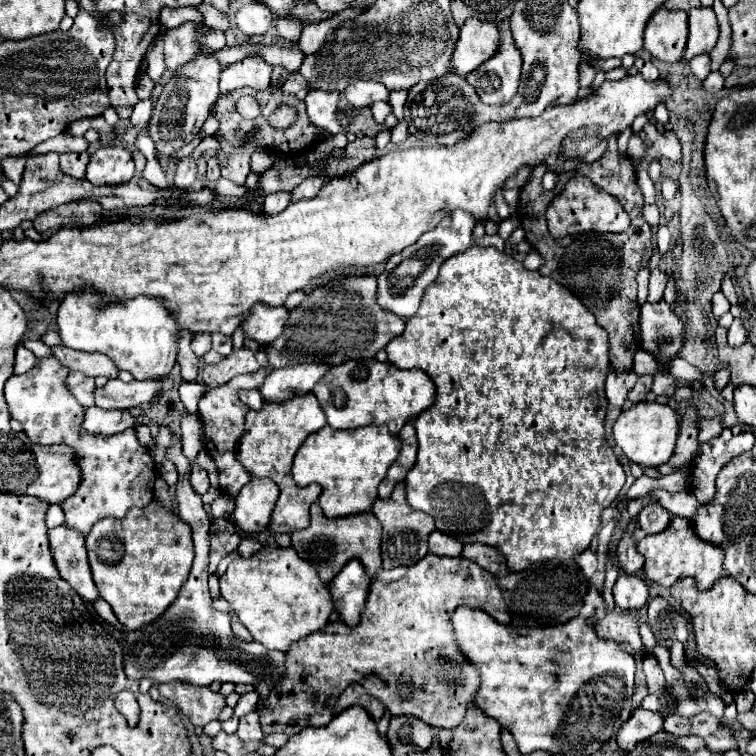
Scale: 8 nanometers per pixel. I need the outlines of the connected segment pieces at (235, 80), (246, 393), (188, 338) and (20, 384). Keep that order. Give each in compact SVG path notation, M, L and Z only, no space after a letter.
M248 56L240 62L230 64L221 72L219 88L221 93L228 93L244 86L258 91L268 88L272 66L260 56Z
M242 390L242 392L240 392L240 400L242 400L250 410L260 410L262 404L264 404L264 400L262 400L262 396L260 396L258 390Z
M180 330L180 334L178 334L178 366L180 366L182 378L188 382L198 376L198 358L194 356L190 342L192 342L192 334L188 330Z
M48 356L38 360L34 368L26 374L10 376L4 394L10 408L10 416L22 424L24 434L32 442L66 444L72 448L72 456L76 456L76 462L80 464L82 484L60 506L66 514L66 526L88 536L88 530L92 530L92 526L102 518L122 518L132 506L146 508L154 498L152 488L158 472L154 470L154 458L150 458L148 448L138 442L136 432L132 428L114 436L84 432L84 408L66 388L68 374L70 370L64 368L60 360Z

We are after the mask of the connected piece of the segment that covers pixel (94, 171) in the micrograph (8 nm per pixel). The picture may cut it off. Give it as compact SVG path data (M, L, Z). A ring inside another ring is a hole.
M104 146L90 156L86 178L96 186L126 184L134 176L132 152L122 146Z

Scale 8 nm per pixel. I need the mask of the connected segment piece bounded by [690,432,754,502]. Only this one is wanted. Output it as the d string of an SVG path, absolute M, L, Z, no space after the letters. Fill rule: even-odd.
M740 432L738 436L732 436L730 442L714 438L700 446L700 456L690 474L690 492L698 498L698 502L714 498L716 492L714 482L722 466L728 464L728 460L732 460L740 452L750 450L752 446L754 446L754 434L750 432Z

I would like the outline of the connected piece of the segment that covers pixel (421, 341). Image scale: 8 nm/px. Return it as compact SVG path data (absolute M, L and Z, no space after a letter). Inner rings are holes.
M472 246L442 264L436 282L426 288L416 316L406 322L406 330L386 346L386 352L388 362L396 368L420 368L436 384L438 400L432 408L414 418L414 428L418 432L418 460L404 480L406 502L410 508L430 514L436 520L436 528L440 532L456 538L462 544L480 542L498 548L512 572L520 572L542 560L572 560L590 546L590 540L600 526L600 514L618 496L626 482L626 474L622 464L616 460L612 446L608 444L604 428L608 406L604 396L604 382L610 372L608 334L596 324L592 312L588 312L588 308L584 308L584 304L580 304L580 300L572 296L570 290L556 284L552 278L542 276L538 270L526 270L522 262L504 252L498 252L494 246Z

